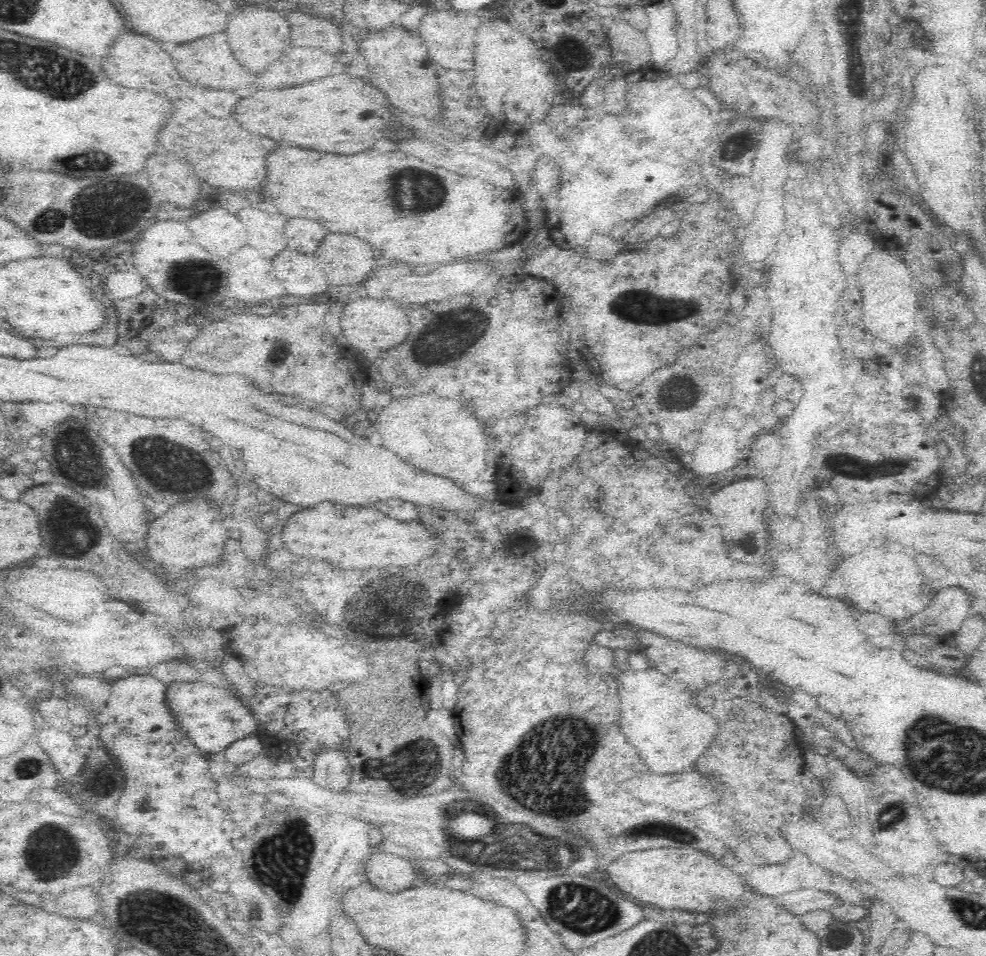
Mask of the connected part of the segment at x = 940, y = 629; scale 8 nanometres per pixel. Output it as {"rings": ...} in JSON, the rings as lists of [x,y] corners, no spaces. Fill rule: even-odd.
{"rings":[[[955,583],[939,590],[934,602],[905,623],[912,636],[944,636],[962,626],[968,610],[967,594]]]}

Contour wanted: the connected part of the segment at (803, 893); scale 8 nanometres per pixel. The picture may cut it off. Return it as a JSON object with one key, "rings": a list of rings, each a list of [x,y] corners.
{"rings":[[[816,887],[788,891],[780,896],[778,905],[794,915],[802,915],[812,910],[821,909],[836,912],[834,895],[820,891]]]}

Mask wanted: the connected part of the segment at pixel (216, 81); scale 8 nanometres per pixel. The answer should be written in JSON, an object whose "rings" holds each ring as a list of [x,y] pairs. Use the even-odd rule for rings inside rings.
{"rings":[[[224,32],[210,34],[210,36],[182,44],[178,48],[178,56],[174,56],[174,66],[186,80],[198,82],[208,88],[236,88],[242,84],[242,80],[244,80],[244,86],[248,86],[254,78],[252,72],[246,68],[242,70],[242,64],[232,56]]]}

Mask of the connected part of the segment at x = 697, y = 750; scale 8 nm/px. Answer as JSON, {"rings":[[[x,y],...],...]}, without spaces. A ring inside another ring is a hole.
{"rings":[[[625,661],[621,662],[617,668],[628,668],[632,672],[628,676],[624,676],[622,670],[615,670],[614,672],[622,674],[622,678],[618,678],[620,682],[614,682],[614,684],[622,684],[620,700],[622,700],[622,714],[624,714],[624,722],[622,722],[624,732],[628,736],[628,740],[636,746],[638,754],[644,758],[650,772],[654,772],[654,774],[680,772],[686,766],[690,766],[690,762],[694,762],[716,740],[716,734],[718,734],[716,718],[712,718],[708,712],[704,712],[694,702],[694,698],[686,690],[687,686],[682,682],[676,682],[669,677],[660,678],[661,675],[655,672],[635,671]]]}

